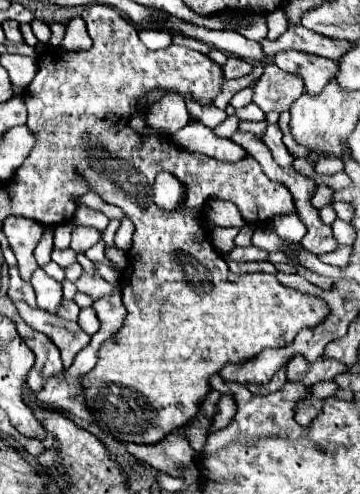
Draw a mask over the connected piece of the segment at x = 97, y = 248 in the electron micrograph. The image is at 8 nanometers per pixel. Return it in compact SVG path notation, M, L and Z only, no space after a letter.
M100 236L100 241L97 244L95 244L93 247L91 247L85 253L85 255L93 262L102 262L104 264L108 264L109 266L112 266L112 268L114 268L120 274L121 271L116 269L114 264L112 264L112 262L110 262L110 260L106 258L104 254L104 250L105 250L105 243L104 240L102 240L102 236Z

